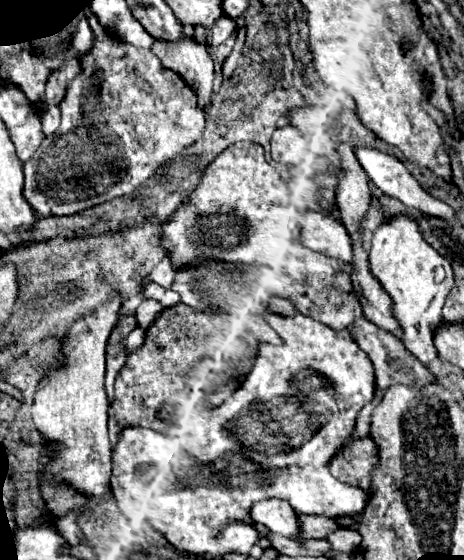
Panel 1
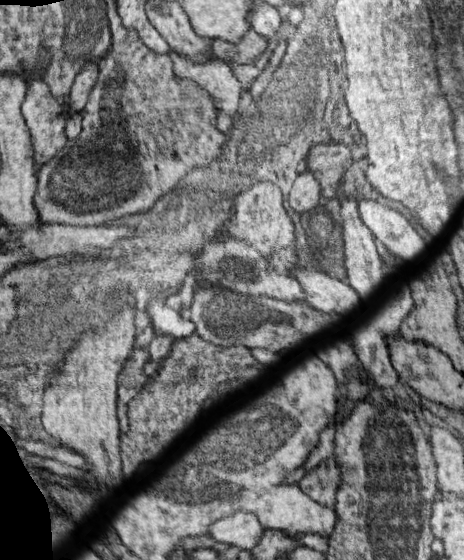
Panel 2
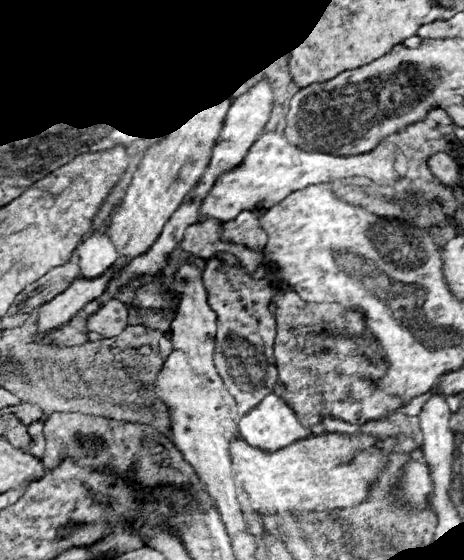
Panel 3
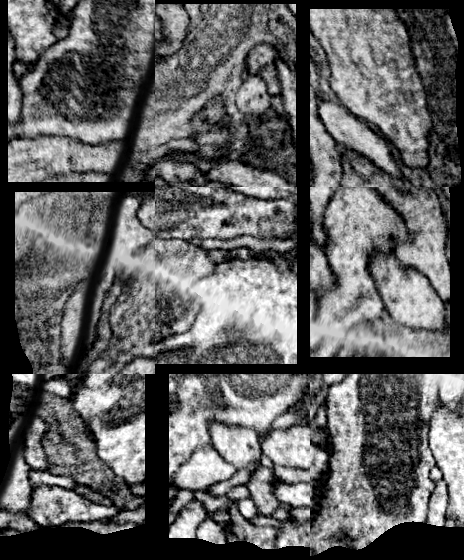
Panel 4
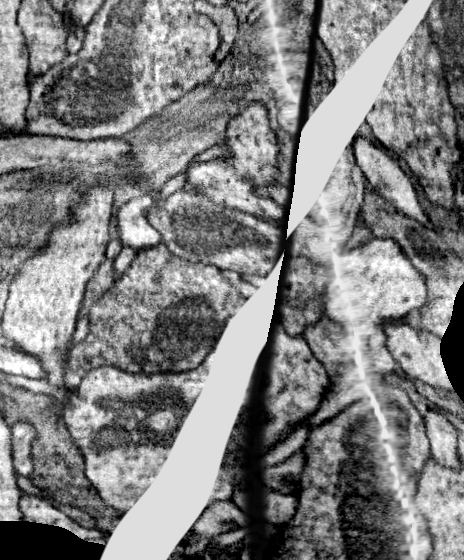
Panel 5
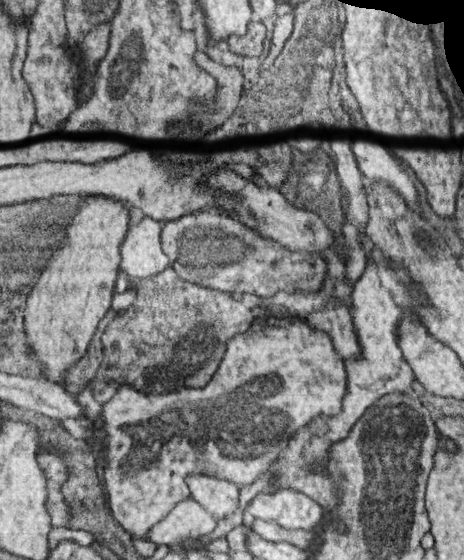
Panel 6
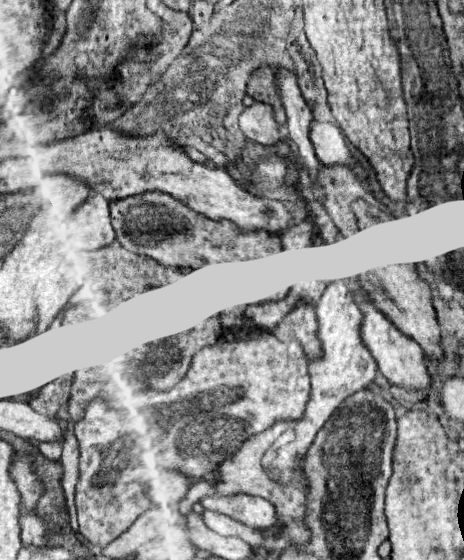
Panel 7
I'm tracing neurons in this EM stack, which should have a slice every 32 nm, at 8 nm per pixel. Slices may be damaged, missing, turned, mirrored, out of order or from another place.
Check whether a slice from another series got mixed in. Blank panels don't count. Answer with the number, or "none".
none

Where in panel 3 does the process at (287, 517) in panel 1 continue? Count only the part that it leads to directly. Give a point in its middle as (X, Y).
(461, 260)

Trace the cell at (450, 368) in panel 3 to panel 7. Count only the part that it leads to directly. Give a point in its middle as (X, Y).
(235, 390)

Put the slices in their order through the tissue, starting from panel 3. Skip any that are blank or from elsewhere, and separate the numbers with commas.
3, 7, 6, 4, 5, 2, 1

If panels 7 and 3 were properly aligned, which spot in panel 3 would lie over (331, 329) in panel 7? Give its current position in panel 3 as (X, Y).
(242, 194)

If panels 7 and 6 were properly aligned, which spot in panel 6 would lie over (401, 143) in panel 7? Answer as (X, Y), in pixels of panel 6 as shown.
(450, 157)

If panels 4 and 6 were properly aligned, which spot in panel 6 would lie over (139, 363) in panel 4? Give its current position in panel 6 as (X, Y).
(127, 397)

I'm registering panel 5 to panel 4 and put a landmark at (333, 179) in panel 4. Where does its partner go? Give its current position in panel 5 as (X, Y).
(348, 211)

